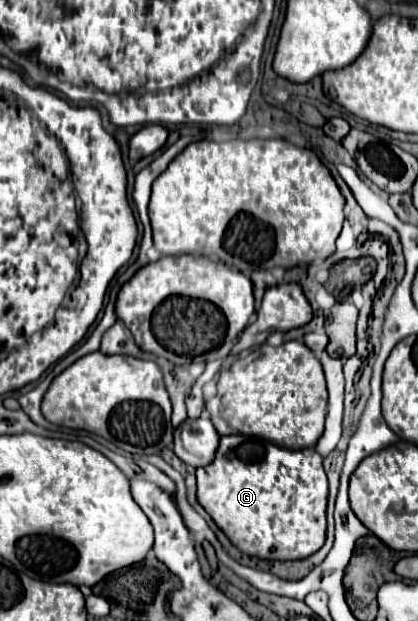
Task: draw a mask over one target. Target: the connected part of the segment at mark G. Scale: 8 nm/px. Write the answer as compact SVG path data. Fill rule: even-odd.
M223 436L211 464L197 468L197 500L245 554L265 560L301 560L315 554L325 542L327 476L323 458L313 448L287 450L273 442L251 436Z

